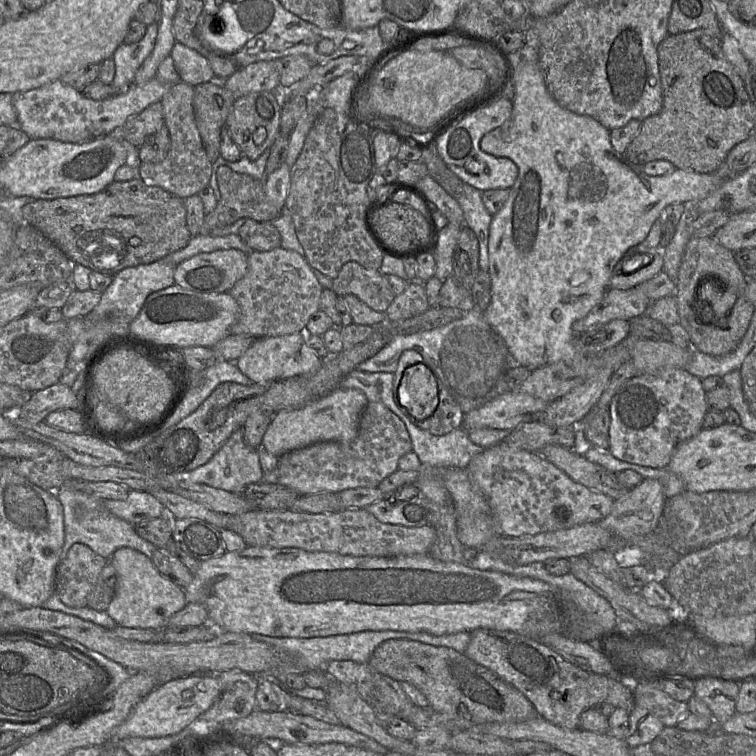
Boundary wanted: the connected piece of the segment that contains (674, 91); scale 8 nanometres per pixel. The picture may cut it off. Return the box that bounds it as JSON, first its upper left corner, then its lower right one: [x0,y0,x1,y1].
[625,30,753,173]

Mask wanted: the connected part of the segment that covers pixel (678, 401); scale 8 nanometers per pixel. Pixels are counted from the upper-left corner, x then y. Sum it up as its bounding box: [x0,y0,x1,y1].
[609,368,708,468]

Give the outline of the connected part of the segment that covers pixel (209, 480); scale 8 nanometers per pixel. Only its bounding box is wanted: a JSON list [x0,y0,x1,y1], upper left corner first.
[171,428,263,493]

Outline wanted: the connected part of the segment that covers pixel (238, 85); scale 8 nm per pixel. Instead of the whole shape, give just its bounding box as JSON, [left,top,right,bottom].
[223,60,280,97]

